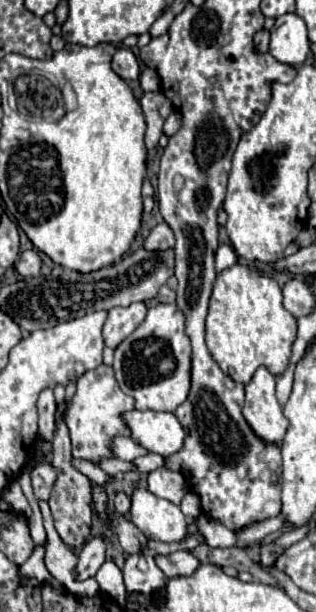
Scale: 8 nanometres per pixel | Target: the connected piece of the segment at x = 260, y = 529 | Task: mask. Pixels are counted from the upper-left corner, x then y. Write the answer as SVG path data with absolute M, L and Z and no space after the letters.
M279 514L279 516L269 518L269 520L265 520L265 522L257 522L257 524L253 524L253 526L247 526L245 530L239 530L239 532L237 532L237 546L243 548L243 546L259 544L267 534L279 530L283 524L285 524L285 516Z

